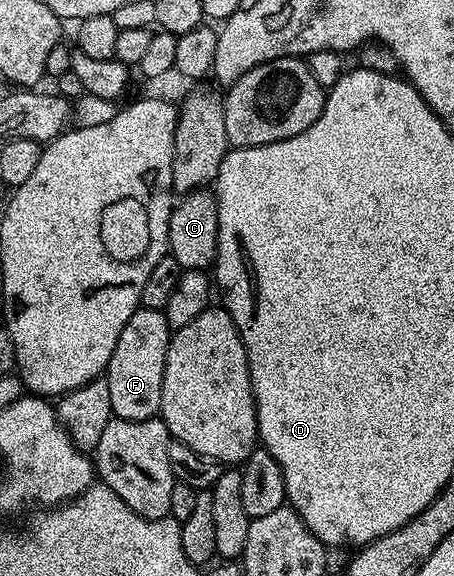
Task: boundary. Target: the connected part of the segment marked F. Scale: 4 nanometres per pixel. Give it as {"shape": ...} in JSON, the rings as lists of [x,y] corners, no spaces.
{"shape":[[[141,307],[134,311],[134,315],[130,315],[126,327],[122,327],[122,335],[118,335],[118,343],[114,343],[114,355],[110,355],[106,370],[113,417],[150,421],[159,414],[162,379],[166,371],[166,351],[168,344],[172,342],[173,332],[161,310]]]}

